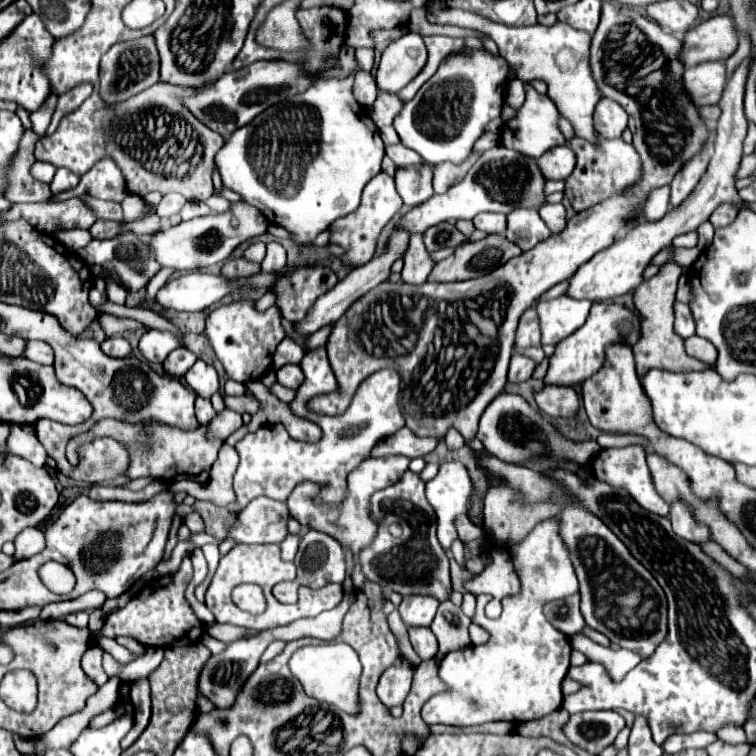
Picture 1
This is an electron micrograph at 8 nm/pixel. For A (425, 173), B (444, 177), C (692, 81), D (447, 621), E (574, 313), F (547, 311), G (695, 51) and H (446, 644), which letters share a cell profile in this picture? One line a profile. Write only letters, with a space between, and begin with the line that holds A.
A
B
C
D H
E F
G

